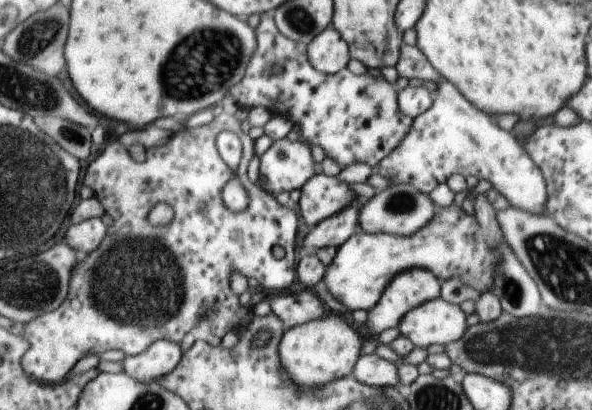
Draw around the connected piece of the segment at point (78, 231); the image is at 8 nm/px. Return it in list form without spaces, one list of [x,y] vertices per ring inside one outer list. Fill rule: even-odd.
[[[92,218],[81,224],[71,224],[66,232],[65,242],[73,245],[83,255],[101,248],[109,232],[109,227],[101,218]]]

